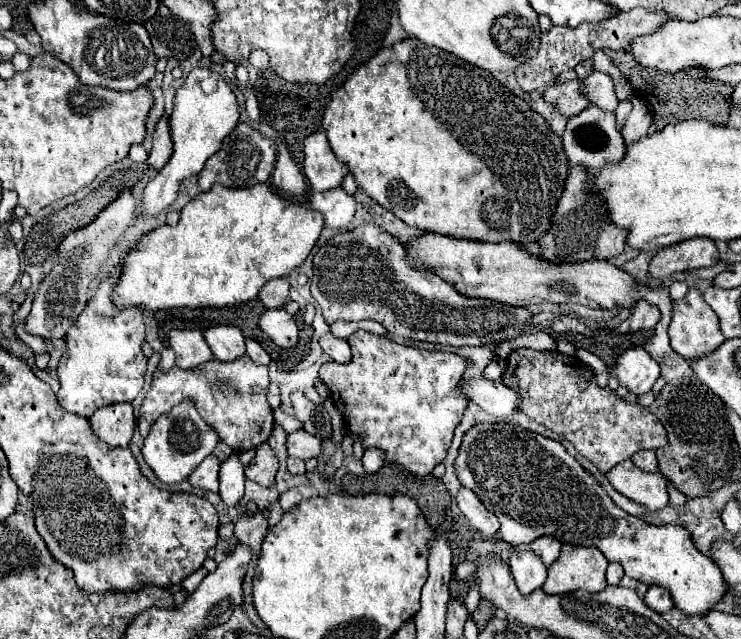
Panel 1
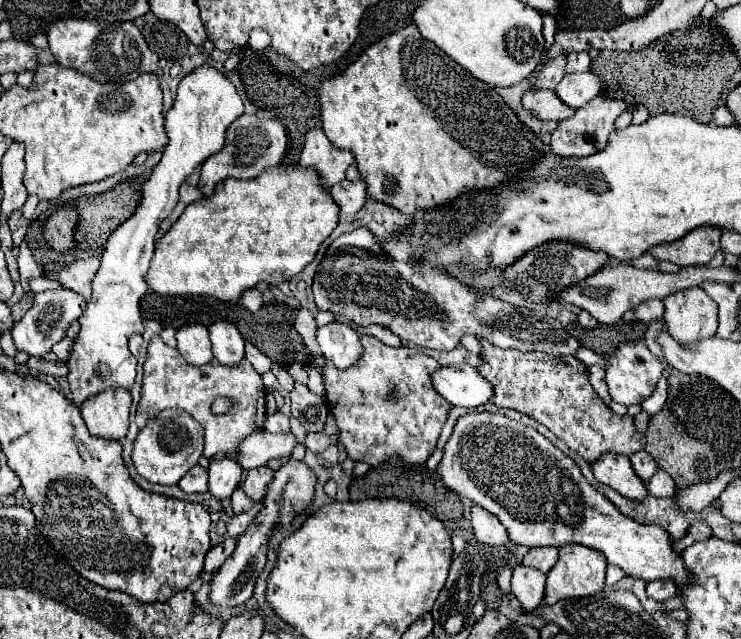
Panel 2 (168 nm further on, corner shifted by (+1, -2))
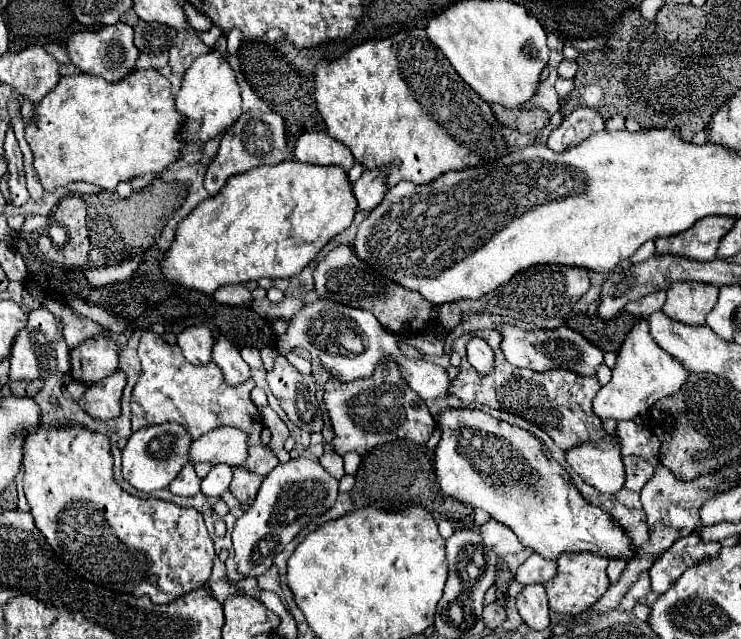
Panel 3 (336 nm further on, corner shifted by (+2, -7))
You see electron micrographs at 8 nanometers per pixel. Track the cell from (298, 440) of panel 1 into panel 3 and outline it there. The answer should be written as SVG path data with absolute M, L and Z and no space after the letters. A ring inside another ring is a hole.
M234 427L212 429L190 443L192 463L226 463L238 467L246 461L246 433Z

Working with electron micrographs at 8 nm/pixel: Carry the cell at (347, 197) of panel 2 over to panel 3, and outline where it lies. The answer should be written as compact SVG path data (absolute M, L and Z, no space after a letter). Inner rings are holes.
M366 169L362 173L362 177L352 187L352 191L354 191L356 199L358 199L358 209L360 211L374 209L382 201L386 189L388 189L386 169L384 171L382 169L372 169L372 171Z

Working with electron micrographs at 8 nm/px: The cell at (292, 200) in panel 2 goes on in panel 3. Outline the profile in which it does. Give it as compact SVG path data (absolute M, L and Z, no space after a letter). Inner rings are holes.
M282 161L278 165L260 165L260 167L254 167L246 173L240 173L240 175L234 175L228 179L226 187L202 201L180 225L178 225L178 231L176 231L176 239L170 247L170 251L166 253L166 257L162 259L162 271L166 271L166 279L174 279L174 283L182 283L184 287L194 287L196 291L202 291L206 295L212 295L222 283L248 283L248 281L258 281L260 277L268 277L268 279L276 279L276 277L294 277L298 275L316 255L318 251L332 239L336 237L338 233L342 233L344 229L350 227L354 215L358 211L358 203L356 203L356 197L352 193L352 183L348 181L348 175L346 171L342 171L342 167L336 167L336 165L328 165L328 167L320 167L320 165L304 165L300 161Z

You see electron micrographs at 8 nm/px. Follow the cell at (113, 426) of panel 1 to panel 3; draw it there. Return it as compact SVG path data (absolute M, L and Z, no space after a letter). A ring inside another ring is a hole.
M116 371L102 381L90 385L84 397L78 401L80 407L96 419L108 421L120 415L120 397L126 385L126 373Z

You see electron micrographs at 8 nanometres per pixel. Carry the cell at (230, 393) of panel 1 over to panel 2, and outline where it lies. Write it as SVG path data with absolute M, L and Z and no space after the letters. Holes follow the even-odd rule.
M159 336L149 342L147 362L143 366L143 392L137 408L137 426L145 428L147 420L155 418L165 408L187 410L205 430L205 458L219 454L235 454L239 442L265 424L265 386L255 368L243 360L237 366L223 366L211 360L205 366L187 366L179 350L163 344ZM217 396L229 396L235 406L227 414L213 414L211 406Z

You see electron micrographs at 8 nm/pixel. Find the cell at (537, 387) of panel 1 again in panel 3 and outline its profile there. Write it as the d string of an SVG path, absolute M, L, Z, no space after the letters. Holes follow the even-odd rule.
M494 329L464 333L452 343L452 351L462 357L462 367L458 377L450 383L450 393L462 399L464 403L482 403L492 409L500 409L512 415L518 415L534 425L538 425L542 431L546 431L554 443L566 451L566 447L574 447L574 443L584 443L590 439L602 439L606 433L602 431L602 421L590 411L590 403L598 389L602 387L596 377L582 377L574 375L566 369L550 369L544 373L536 373L530 369L518 369L510 363L506 363L502 351L500 351L502 335ZM472 337L482 337L488 341L492 351L496 353L496 365L494 371L488 375L478 375L478 371L466 361L466 343Z

